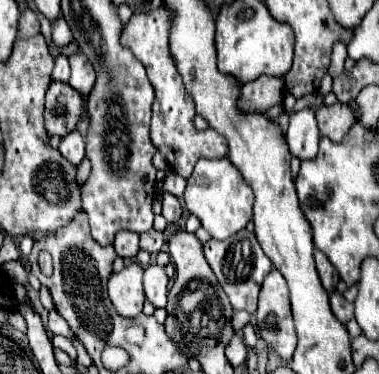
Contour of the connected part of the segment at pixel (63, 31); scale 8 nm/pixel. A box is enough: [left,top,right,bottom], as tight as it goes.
[52,18,72,46]

